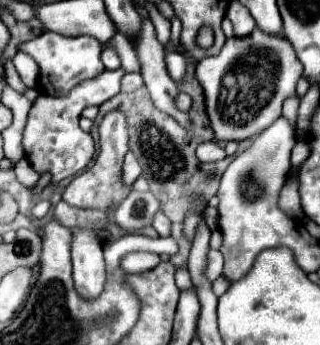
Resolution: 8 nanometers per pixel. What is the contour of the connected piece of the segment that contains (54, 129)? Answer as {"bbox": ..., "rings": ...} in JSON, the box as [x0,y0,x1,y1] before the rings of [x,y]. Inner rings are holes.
{"bbox":[23,68,125,184],"rings":[[[123,68],[105,70],[97,78],[77,84],[67,96],[39,96],[29,112],[29,120],[23,132],[23,148],[29,164],[35,172],[51,174],[51,184],[57,184],[65,178],[71,178],[87,168],[95,148],[91,134],[79,128],[81,110],[87,106],[101,106],[105,100],[113,98],[121,90],[121,78],[125,76]]]}

